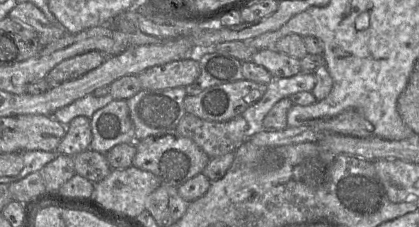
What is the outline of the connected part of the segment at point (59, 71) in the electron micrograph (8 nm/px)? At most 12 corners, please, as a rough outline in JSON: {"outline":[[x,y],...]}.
{"outline":[[97,50],[57,64],[45,79],[61,84],[99,67],[106,56]]}

